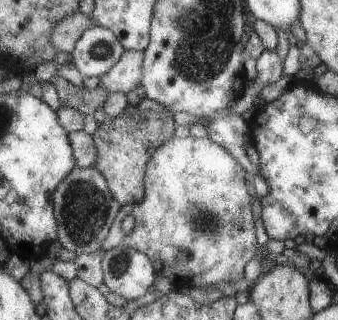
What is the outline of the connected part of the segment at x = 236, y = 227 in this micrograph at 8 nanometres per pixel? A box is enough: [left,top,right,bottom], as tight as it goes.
[97,137,259,296]

